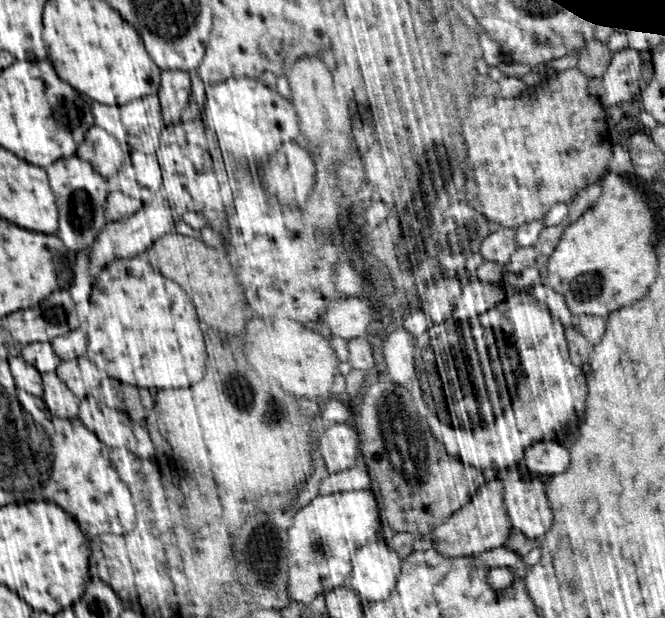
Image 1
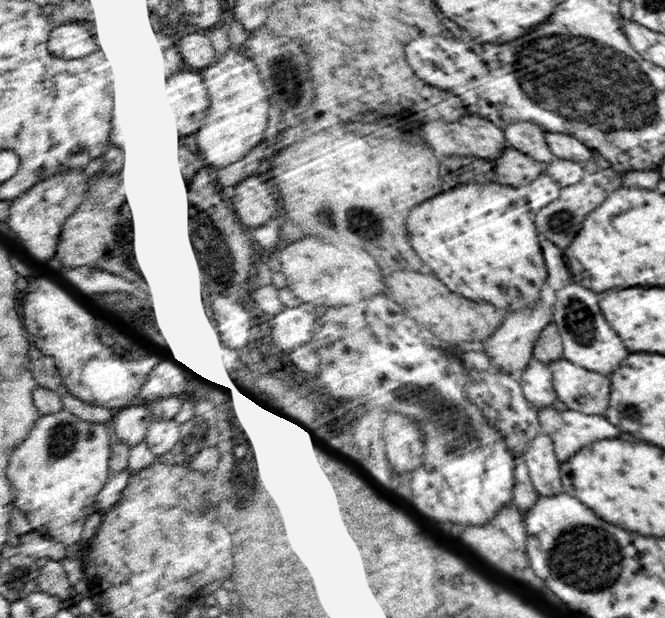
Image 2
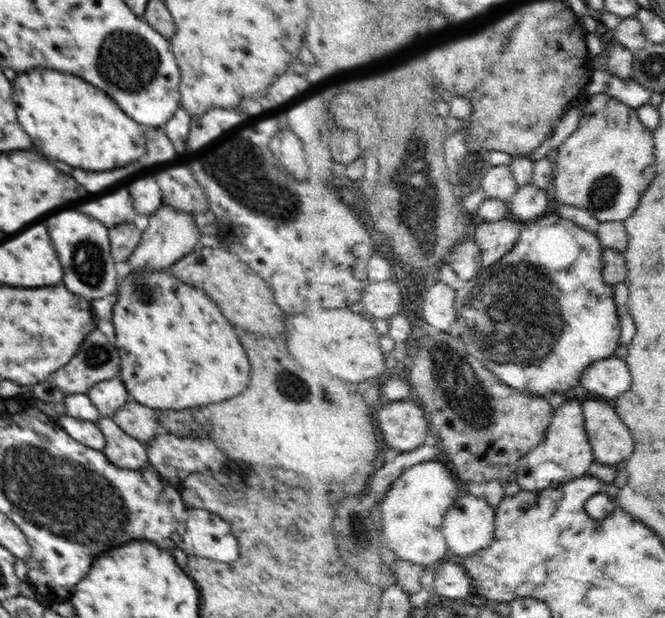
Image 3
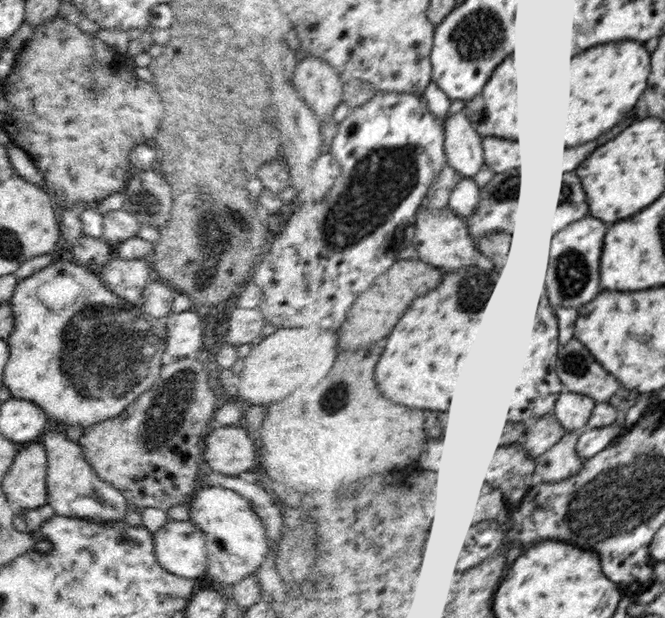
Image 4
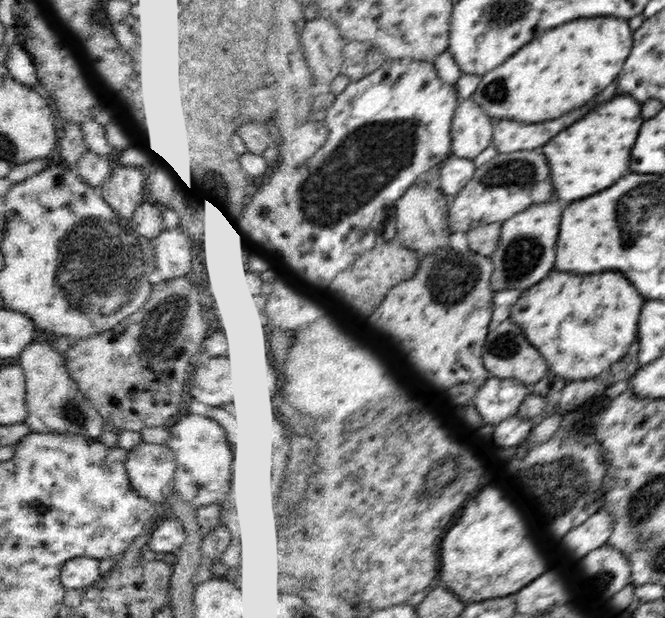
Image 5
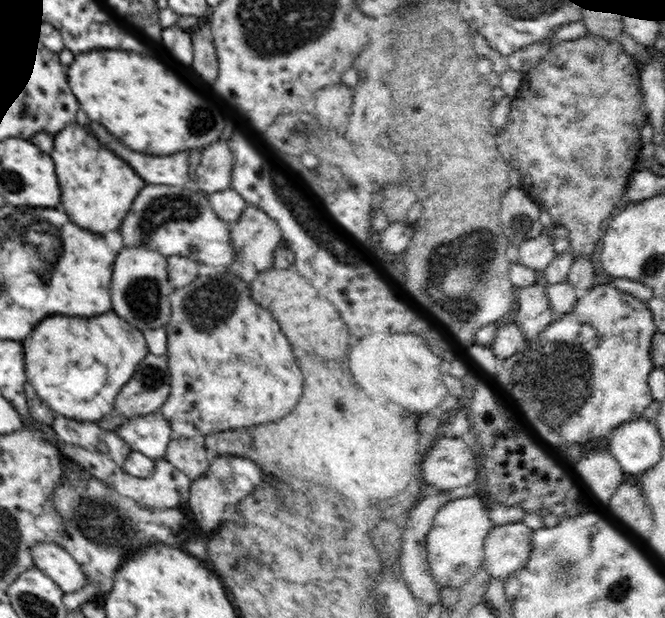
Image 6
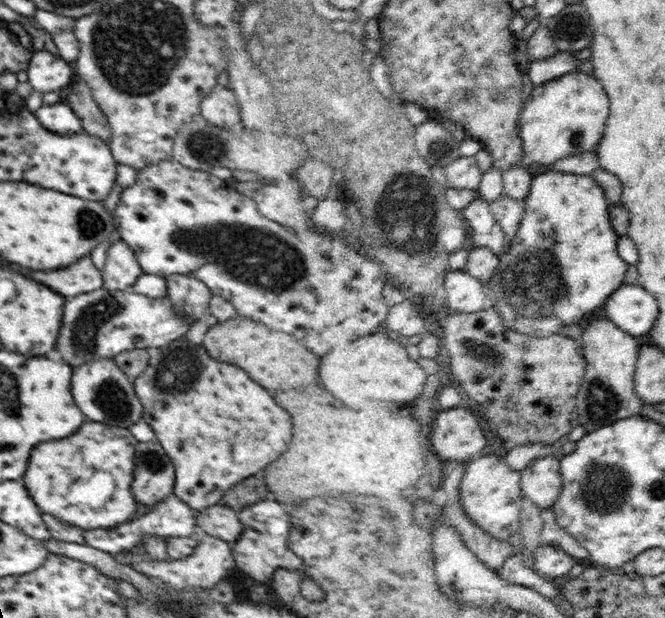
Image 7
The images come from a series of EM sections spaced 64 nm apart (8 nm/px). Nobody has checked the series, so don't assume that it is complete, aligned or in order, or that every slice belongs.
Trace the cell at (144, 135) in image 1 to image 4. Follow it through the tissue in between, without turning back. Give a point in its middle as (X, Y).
(499, 155)

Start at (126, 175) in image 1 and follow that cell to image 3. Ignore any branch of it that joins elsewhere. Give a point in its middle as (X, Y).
(145, 192)

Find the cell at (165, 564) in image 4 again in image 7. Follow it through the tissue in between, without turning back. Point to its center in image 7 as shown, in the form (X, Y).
(544, 481)

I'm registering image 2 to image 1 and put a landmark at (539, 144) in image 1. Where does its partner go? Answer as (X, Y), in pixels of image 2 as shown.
(154, 554)

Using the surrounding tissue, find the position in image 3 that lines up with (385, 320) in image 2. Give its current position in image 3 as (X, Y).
(291, 285)

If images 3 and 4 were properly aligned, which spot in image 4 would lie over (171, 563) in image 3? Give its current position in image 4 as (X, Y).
(517, 571)

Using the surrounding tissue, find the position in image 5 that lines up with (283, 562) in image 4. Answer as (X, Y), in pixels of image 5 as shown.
(278, 494)

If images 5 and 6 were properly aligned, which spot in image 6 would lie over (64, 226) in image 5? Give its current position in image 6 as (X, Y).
(590, 345)

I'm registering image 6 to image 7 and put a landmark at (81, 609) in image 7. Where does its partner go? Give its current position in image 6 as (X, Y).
(24, 487)

